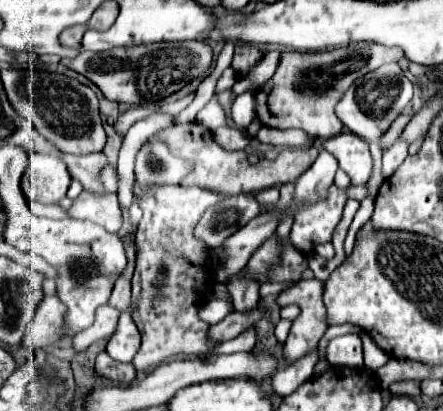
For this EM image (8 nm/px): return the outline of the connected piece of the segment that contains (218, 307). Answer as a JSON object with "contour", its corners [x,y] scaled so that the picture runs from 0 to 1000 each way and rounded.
{"contour":[[[488,730],[488,735],[470,735],[460,740],[460,749],[451,754],[451,774],[470,779],[470,788],[481,791],[497,783],[506,769],[515,769],[528,754],[528,745],[510,730]]]}

